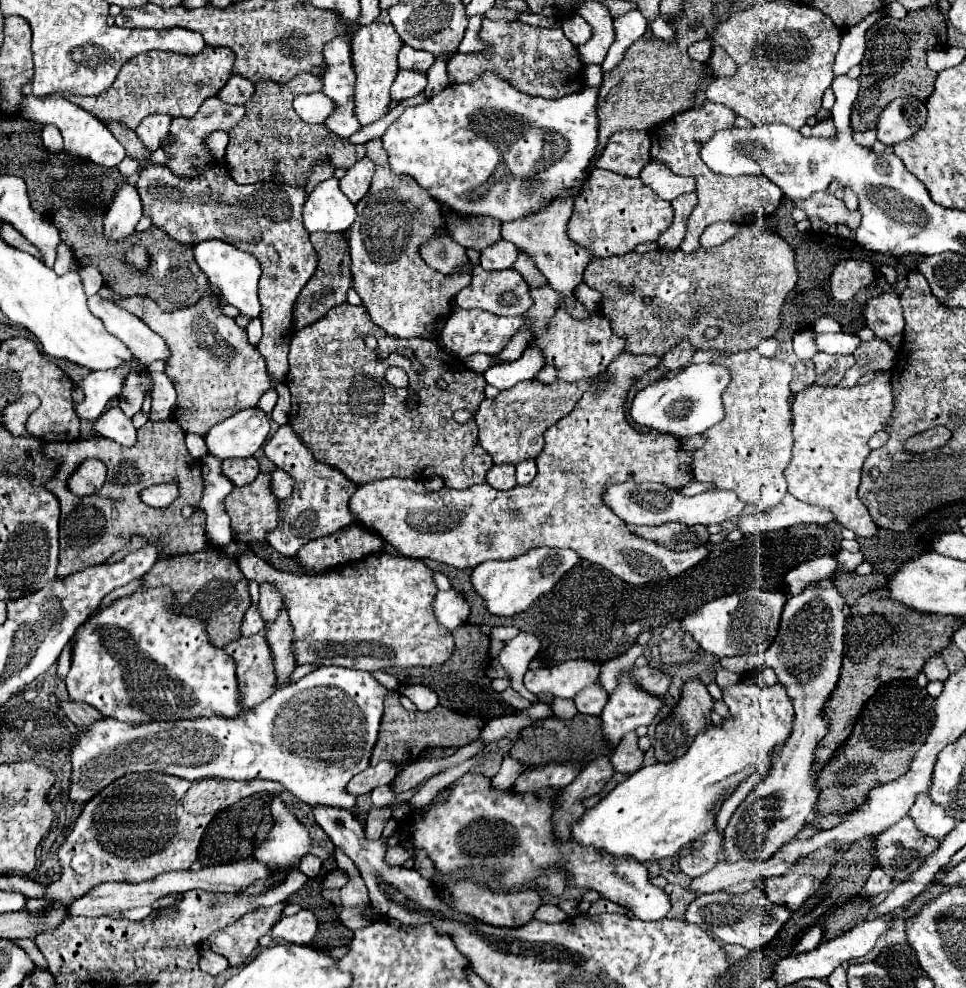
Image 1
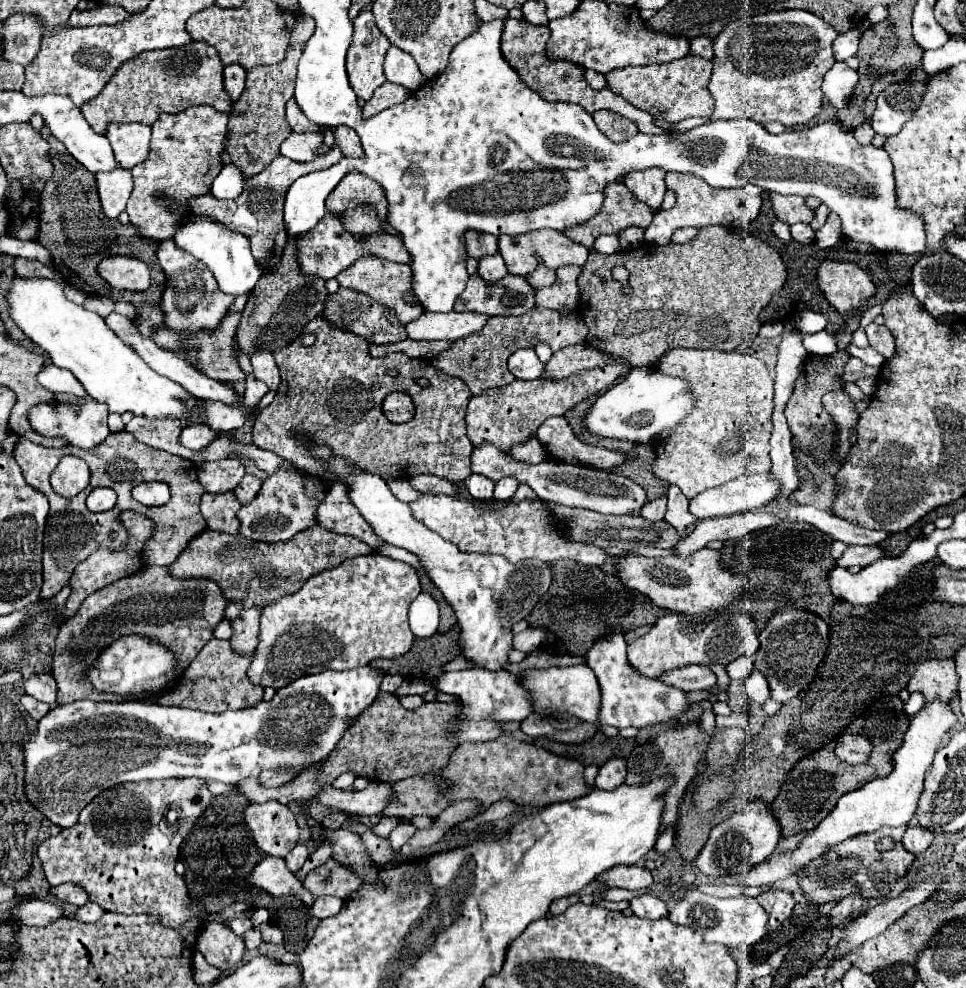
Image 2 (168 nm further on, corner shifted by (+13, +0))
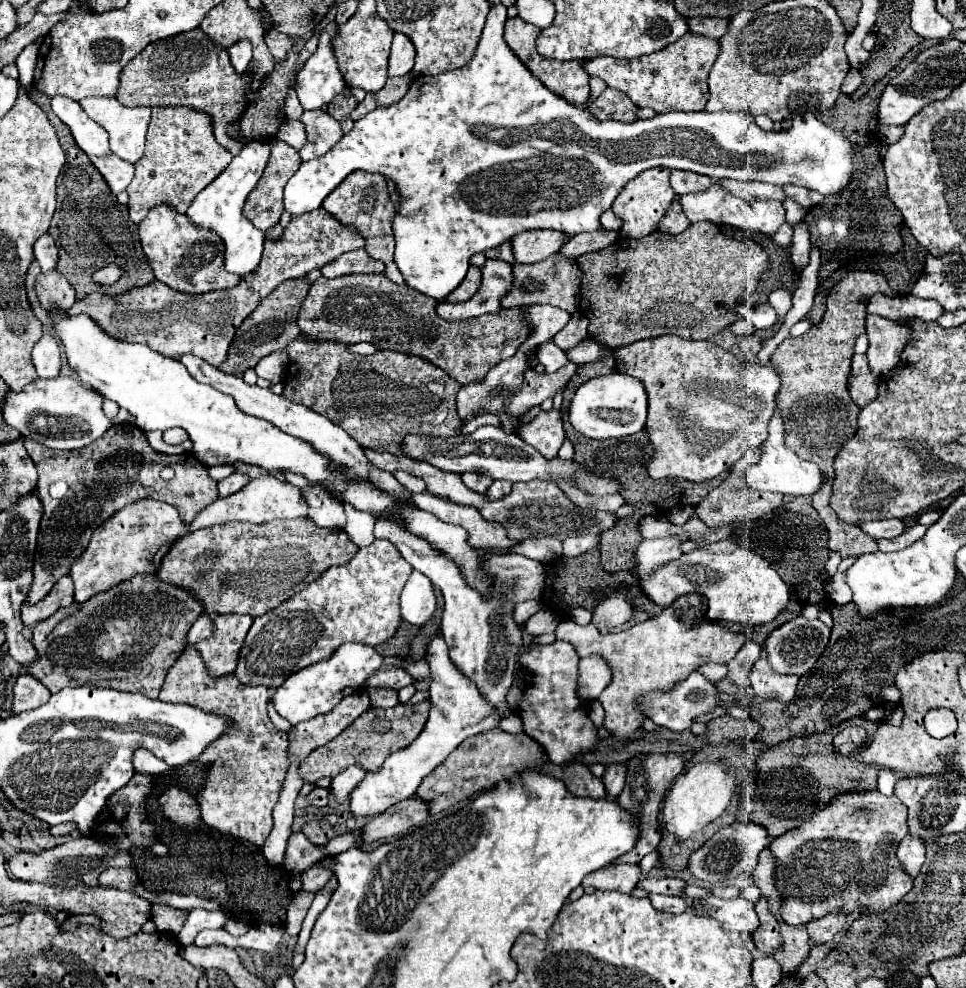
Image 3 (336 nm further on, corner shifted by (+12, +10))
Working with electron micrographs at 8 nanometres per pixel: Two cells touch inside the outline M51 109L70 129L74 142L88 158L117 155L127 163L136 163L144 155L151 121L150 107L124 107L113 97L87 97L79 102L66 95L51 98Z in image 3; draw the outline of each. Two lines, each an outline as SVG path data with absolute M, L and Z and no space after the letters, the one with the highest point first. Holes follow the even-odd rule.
M56 95L51 98L51 109L70 129L74 142L88 158L113 155L107 131L96 121L90 120L79 102L66 95Z
M87 97L79 101L82 110L107 131L110 149L127 163L136 163L144 155L146 137L151 121L150 107L124 107L113 97Z

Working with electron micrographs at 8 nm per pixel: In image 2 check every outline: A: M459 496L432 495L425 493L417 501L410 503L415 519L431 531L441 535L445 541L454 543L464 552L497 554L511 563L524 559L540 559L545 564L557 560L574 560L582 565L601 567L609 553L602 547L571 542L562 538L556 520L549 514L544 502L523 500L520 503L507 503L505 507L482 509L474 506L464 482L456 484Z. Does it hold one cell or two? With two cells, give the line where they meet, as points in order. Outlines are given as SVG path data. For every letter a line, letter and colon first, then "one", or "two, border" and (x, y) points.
A: one

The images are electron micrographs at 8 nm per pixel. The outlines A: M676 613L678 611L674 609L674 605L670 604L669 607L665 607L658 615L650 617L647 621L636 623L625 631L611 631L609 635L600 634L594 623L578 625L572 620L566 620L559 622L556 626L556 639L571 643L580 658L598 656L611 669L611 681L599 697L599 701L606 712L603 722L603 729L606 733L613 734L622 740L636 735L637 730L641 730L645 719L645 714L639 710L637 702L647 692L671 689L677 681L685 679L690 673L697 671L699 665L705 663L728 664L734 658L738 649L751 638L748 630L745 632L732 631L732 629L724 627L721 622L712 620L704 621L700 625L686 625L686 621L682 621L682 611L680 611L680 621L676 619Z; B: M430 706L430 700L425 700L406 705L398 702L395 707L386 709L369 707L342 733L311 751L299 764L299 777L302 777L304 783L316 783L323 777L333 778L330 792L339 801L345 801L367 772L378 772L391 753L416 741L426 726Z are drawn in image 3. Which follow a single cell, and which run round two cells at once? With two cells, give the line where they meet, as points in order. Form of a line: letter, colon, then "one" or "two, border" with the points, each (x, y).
A: one
B: two, border (367, 771), (357, 764), (352, 764), (333, 778)

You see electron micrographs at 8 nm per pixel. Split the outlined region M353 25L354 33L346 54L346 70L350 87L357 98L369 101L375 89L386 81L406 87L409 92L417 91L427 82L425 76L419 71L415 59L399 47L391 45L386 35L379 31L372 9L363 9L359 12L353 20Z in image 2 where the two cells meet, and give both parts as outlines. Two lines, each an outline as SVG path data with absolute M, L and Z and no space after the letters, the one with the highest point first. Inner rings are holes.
M363 9L353 20L354 33L351 44L346 54L346 70L350 87L352 87L357 98L369 101L377 87L386 82L384 74L384 59L391 47L386 35L379 31L372 9Z
M393 45L389 47L384 59L384 74L386 81L406 87L409 92L417 91L427 82L415 59Z

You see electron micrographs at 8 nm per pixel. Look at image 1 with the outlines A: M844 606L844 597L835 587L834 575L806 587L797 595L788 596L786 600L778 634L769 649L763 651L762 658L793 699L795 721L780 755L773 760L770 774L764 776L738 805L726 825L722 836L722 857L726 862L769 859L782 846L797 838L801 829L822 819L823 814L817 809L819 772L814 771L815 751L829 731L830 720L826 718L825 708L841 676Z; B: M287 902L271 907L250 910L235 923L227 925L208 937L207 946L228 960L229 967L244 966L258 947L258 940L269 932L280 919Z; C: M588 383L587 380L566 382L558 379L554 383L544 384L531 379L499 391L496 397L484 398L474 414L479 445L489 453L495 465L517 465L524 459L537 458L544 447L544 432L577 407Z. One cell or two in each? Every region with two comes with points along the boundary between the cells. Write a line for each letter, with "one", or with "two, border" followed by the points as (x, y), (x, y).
A: one
B: one
C: one

